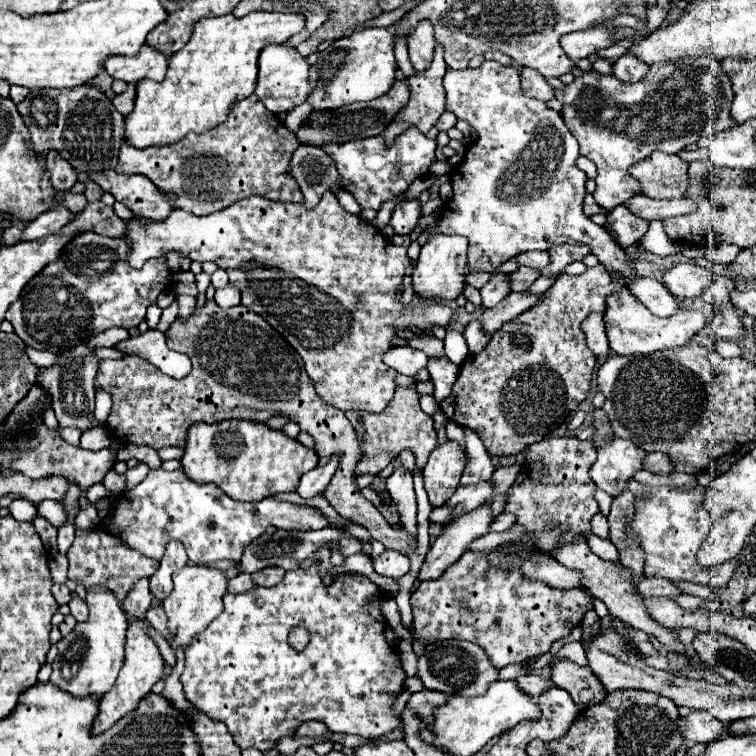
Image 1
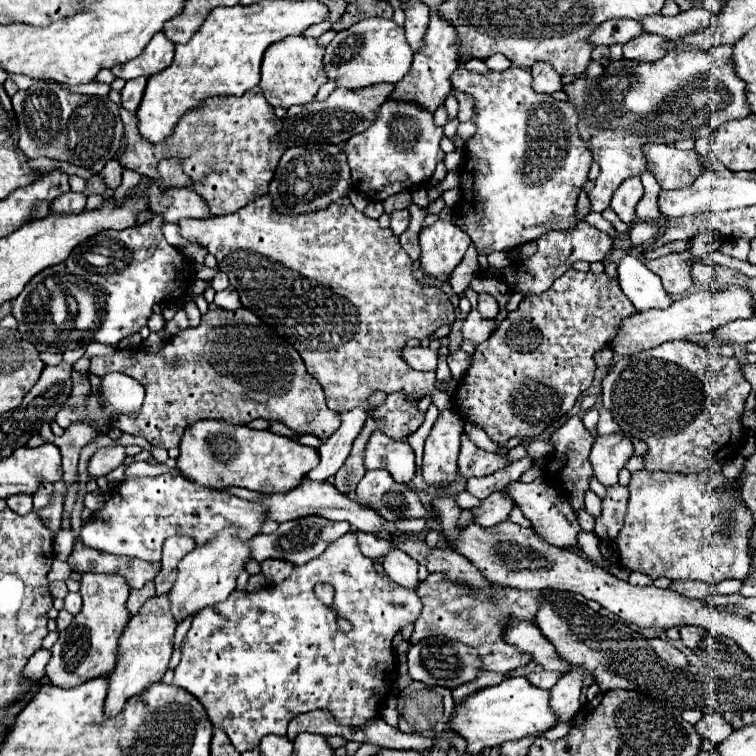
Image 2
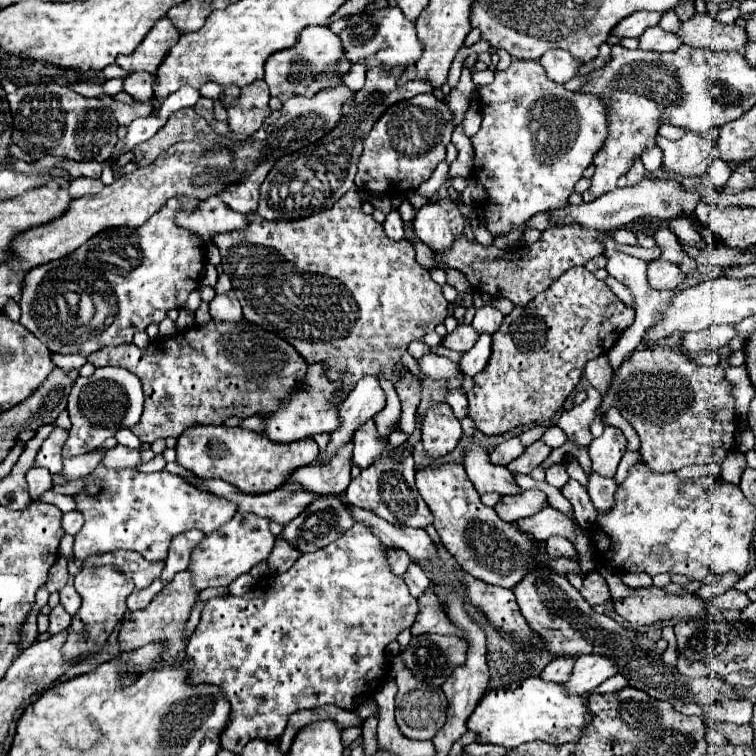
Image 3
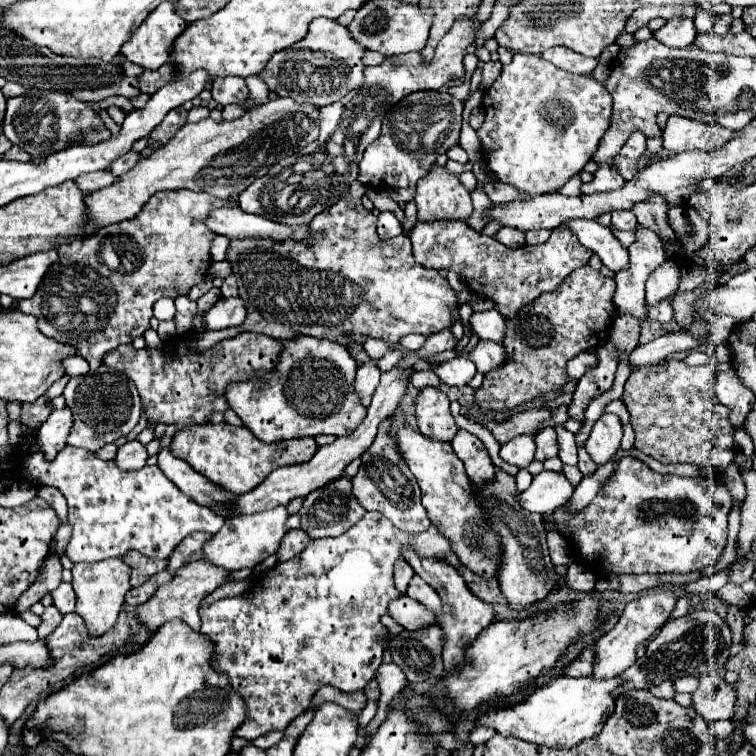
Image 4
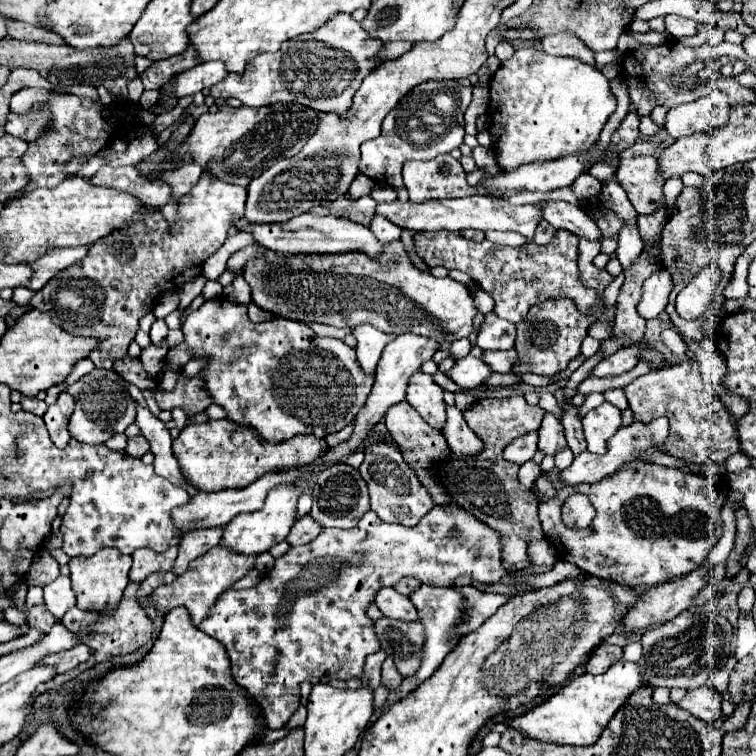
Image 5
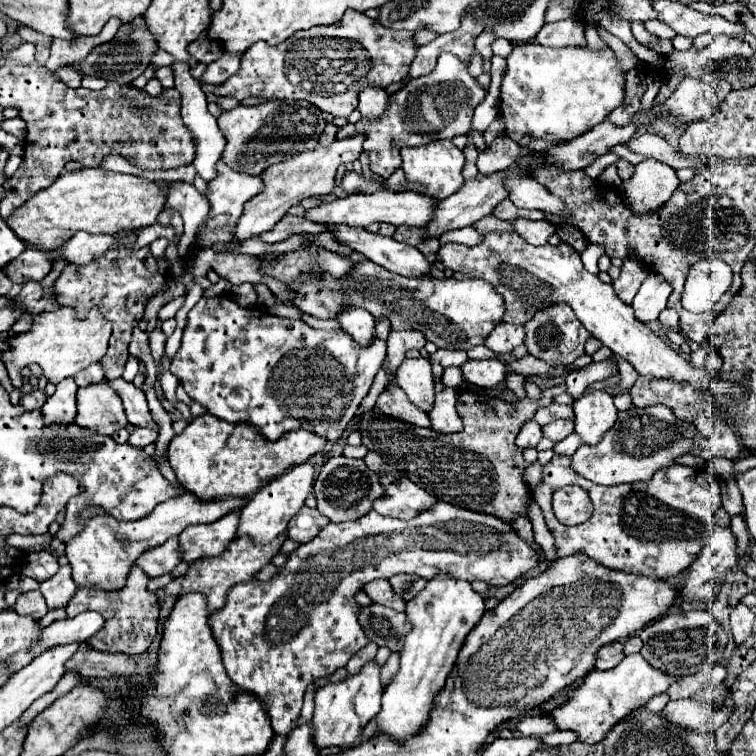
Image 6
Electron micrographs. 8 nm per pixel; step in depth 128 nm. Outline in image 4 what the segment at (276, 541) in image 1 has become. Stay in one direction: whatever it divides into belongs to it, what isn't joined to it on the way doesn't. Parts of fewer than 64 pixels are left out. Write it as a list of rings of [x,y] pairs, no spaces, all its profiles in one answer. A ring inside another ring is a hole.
[[[340,476],[332,480],[330,484],[310,492],[304,498],[304,506],[300,508],[300,514],[302,514],[300,528],[304,528],[304,532],[308,532],[308,536],[314,540],[314,538],[328,538],[328,536],[344,534],[350,526],[362,520],[362,516],[366,514],[366,508],[356,500],[352,492],[352,480],[348,476]]]

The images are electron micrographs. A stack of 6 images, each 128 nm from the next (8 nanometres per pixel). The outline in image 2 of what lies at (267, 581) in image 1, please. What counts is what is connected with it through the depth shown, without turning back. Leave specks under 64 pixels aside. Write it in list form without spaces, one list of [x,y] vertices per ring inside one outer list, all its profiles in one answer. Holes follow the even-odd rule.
[[[264,560],[262,562],[262,574],[266,576],[268,582],[272,584],[280,584],[282,580],[286,580],[292,574],[294,566],[288,560]]]

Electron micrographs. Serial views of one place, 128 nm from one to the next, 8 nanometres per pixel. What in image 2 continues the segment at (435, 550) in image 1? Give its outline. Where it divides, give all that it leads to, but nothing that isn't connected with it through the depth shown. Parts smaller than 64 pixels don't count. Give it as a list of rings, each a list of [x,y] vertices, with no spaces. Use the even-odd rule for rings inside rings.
[[[494,492],[492,496],[484,498],[480,508],[472,508],[472,510],[464,510],[464,516],[476,516],[478,524],[484,526],[492,526],[498,524],[500,520],[506,520],[510,516],[514,508],[514,502],[504,494],[504,492]]]

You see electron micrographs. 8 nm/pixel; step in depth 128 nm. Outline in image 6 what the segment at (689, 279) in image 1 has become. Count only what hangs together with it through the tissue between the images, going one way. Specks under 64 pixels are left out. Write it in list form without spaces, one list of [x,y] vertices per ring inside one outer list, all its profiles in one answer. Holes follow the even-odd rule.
[[[654,272],[648,274],[648,278],[642,282],[632,302],[636,320],[644,324],[658,320],[658,314],[666,308],[670,292],[672,292],[672,286],[662,276],[656,276]]]

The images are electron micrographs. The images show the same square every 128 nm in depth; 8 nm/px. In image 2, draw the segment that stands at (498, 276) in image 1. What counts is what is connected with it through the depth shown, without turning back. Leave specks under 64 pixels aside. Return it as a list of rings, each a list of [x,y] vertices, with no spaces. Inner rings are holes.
[[[480,294],[480,298],[478,298],[478,312],[482,314],[482,318],[494,320],[498,316],[500,308],[498,308],[498,302],[490,294]]]

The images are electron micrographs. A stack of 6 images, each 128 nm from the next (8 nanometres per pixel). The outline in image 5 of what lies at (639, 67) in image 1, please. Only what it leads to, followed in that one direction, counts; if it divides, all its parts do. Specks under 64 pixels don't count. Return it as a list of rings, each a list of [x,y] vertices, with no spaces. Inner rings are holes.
[[[676,14],[666,16],[666,30],[670,36],[674,38],[682,38],[682,36],[694,36],[700,30],[700,24],[690,20],[690,18],[682,18]]]

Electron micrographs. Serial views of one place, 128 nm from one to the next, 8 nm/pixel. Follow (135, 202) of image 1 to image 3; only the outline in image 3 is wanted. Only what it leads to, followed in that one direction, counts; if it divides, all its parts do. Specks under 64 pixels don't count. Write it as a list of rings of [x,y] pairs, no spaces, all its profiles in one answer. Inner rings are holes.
[[[210,196],[208,200],[200,202],[200,208],[194,214],[180,214],[176,224],[196,232],[204,238],[214,238],[218,234],[234,232],[248,228],[248,218],[242,212],[228,208],[218,196]]]

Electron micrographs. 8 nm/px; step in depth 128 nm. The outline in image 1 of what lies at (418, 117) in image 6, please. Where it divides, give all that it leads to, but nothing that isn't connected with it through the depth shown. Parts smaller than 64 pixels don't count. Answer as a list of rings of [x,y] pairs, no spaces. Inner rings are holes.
[[[410,126],[406,132],[396,136],[392,146],[386,146],[384,136],[372,136],[362,140],[352,140],[344,144],[322,146],[336,162],[336,168],[342,176],[340,184],[344,190],[354,194],[362,208],[380,210],[382,202],[404,192],[416,178],[430,174],[430,164],[436,160],[436,140],[420,132],[416,126]]]

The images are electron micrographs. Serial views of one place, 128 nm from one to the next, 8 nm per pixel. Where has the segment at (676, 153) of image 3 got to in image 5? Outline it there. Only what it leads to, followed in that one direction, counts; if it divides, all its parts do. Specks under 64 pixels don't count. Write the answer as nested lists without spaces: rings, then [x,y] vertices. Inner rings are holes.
[[[712,92],[690,104],[680,104],[666,114],[666,132],[672,138],[684,138],[694,132],[712,132],[728,122],[728,96],[724,92]]]

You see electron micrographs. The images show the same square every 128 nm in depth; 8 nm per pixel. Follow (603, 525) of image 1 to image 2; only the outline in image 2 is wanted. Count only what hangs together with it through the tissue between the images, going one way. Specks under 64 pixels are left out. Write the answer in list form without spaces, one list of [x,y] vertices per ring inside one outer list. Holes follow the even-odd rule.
[[[586,490],[586,494],[584,494],[584,506],[586,506],[586,510],[596,518],[596,516],[600,516],[600,498],[592,492],[592,490]]]

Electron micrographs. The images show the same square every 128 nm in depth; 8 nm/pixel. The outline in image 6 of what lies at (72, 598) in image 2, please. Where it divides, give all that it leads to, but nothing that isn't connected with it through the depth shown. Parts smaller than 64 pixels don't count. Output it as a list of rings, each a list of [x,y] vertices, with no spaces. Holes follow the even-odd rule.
[[[60,566],[60,570],[52,578],[40,582],[40,592],[46,598],[48,608],[66,606],[70,596],[74,596],[76,592],[76,584],[72,580],[72,566]]]

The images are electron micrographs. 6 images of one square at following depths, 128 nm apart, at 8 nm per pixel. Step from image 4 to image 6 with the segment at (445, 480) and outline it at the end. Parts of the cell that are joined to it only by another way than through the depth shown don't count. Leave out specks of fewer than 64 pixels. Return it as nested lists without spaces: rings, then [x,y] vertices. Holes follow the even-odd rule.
[[[390,384],[380,396],[378,396],[378,402],[376,406],[388,414],[388,416],[394,416],[394,418],[400,418],[404,422],[412,422],[416,426],[430,426],[430,420],[428,420],[428,414],[422,412],[420,408],[416,408],[406,392],[402,388],[398,388],[398,384]]]

